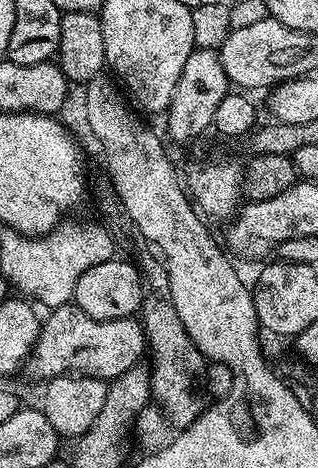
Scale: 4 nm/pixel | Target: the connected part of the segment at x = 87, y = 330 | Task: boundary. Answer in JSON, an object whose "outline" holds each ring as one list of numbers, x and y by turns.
{"outline":[[74,303,61,305,50,310,42,322,39,338,25,362,26,372,35,377,50,379,64,375,82,375,100,379,114,379,140,364,147,349,147,337,142,324,135,317,98,321]]}

